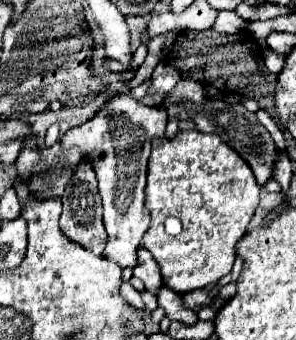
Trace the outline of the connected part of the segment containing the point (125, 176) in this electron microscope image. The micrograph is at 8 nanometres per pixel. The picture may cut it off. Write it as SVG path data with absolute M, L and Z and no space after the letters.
M118 95L92 121L70 129L62 137L62 151L78 147L82 155L96 157L92 167L100 183L104 225L108 231L108 245L103 255L120 267L138 265L138 249L150 227L150 213L144 207L146 165L150 157L150 141L152 137L164 135L166 121L168 113L164 107L148 107L128 95Z

